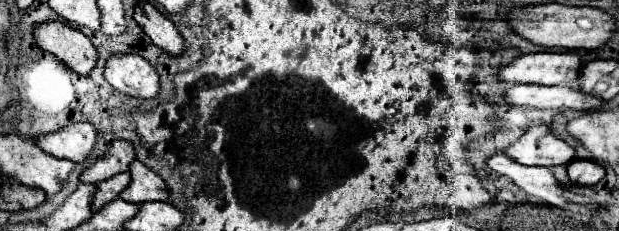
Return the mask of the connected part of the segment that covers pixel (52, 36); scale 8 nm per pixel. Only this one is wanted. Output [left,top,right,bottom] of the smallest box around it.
[33,21,97,75]

